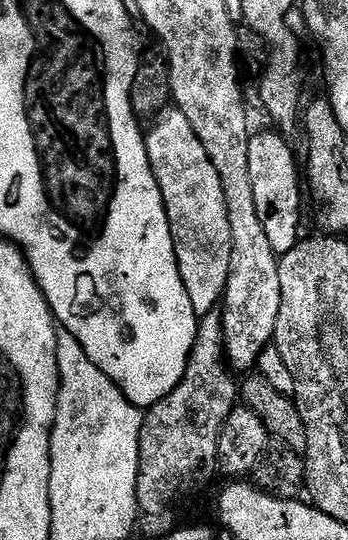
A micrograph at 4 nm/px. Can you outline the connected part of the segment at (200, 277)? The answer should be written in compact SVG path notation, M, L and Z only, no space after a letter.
M167 108L159 120L145 134L149 164L161 188L185 292L189 292L193 312L202 316L216 310L227 291L231 233L229 212L225 212L225 192L213 160L209 160L201 140L197 140L197 132L193 132L193 124L185 120L183 113L177 108Z

